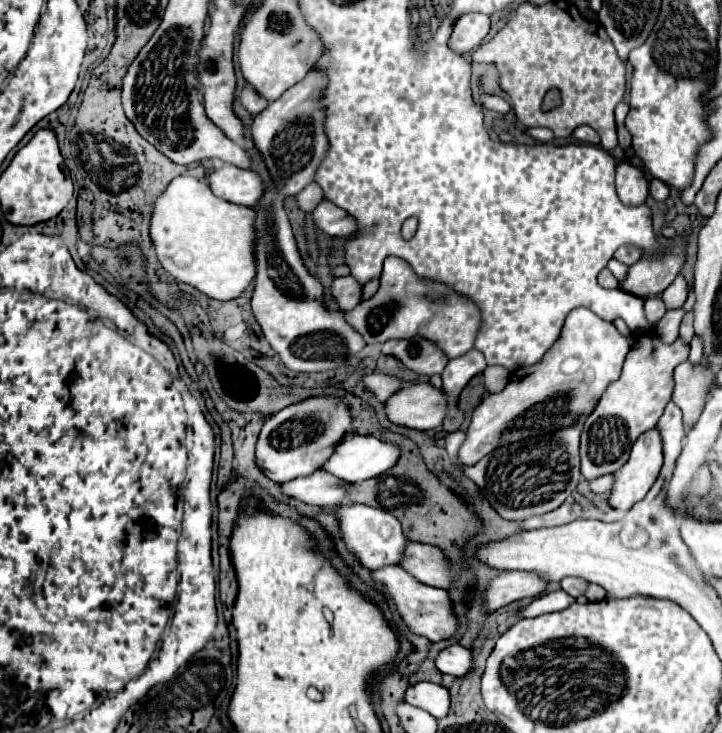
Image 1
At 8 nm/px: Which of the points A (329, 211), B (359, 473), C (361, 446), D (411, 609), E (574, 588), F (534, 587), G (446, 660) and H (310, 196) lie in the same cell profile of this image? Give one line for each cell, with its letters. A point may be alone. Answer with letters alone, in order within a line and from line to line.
A
B C
D
E
F
G
H

